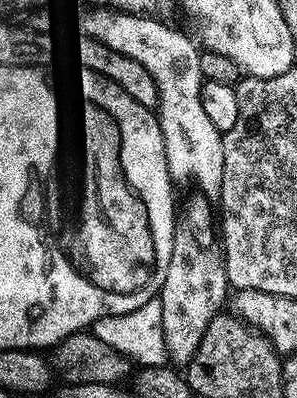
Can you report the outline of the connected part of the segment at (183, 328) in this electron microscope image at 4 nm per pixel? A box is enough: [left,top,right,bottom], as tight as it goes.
[157,218,229,366]

